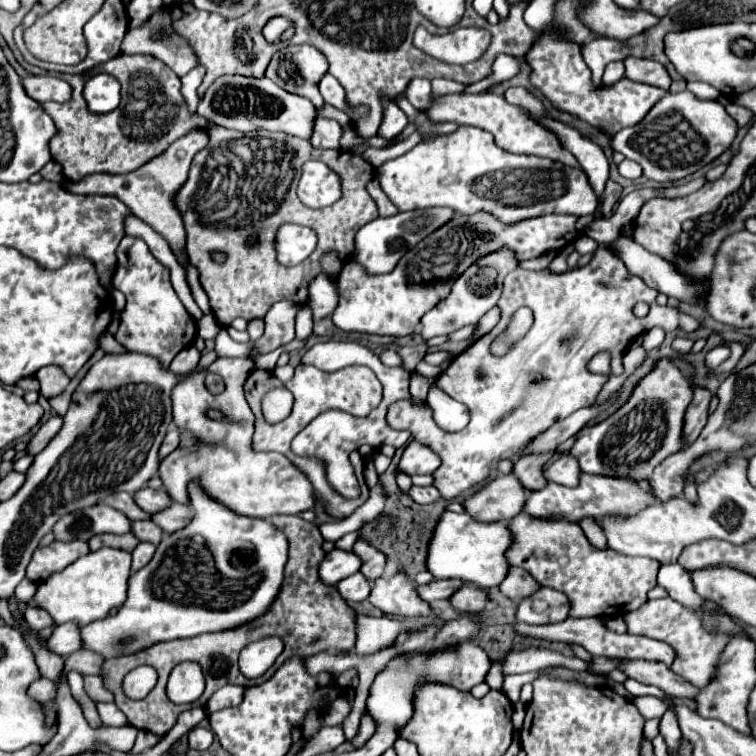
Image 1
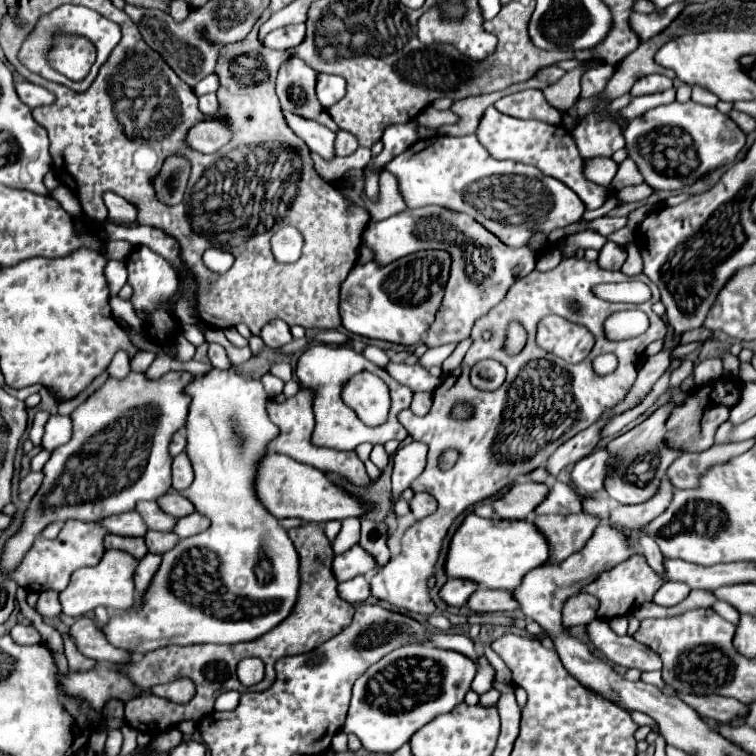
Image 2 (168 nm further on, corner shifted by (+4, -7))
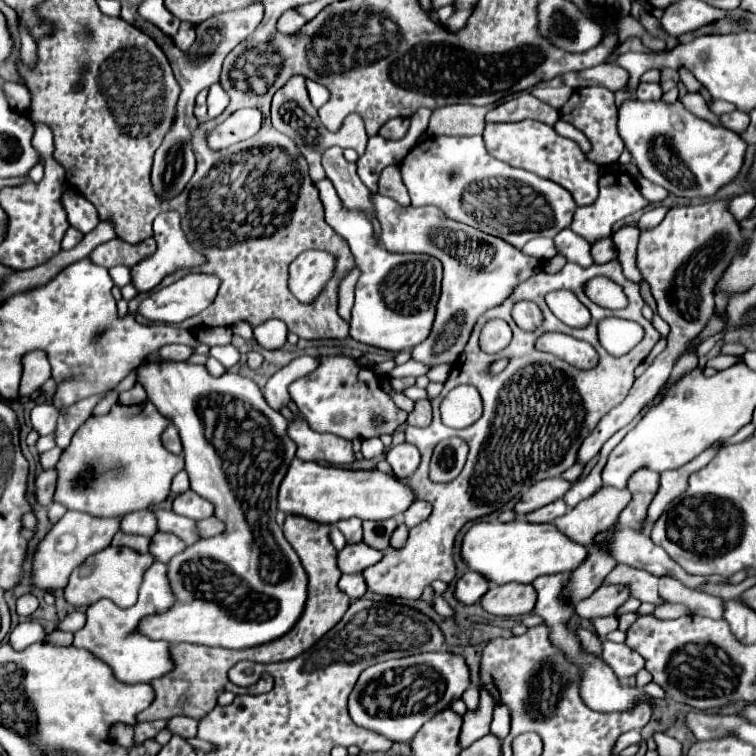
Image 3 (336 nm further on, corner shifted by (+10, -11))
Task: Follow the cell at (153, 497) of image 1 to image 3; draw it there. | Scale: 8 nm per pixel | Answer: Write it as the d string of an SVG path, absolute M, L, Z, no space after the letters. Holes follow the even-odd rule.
M186 491L174 499L172 511L178 515L184 515L184 517L190 517L194 521L202 521L202 519L214 515L214 505L208 503L206 499L202 499L200 495L196 495L194 491Z

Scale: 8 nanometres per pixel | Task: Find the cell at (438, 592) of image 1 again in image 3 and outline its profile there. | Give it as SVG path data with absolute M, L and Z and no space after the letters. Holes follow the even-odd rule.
M468 571L456 585L456 599L466 603L466 605L472 605L472 603L478 603L482 599L482 595L490 589L490 583L488 579L484 579L484 575L476 573L476 571Z

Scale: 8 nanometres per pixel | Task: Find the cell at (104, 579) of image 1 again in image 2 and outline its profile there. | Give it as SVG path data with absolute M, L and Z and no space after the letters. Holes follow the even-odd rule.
M106 551L104 557L96 567L82 567L72 573L72 579L68 587L60 593L60 605L62 613L68 617L82 617L96 607L108 607L108 609L130 609L134 605L134 567L138 565L138 559L134 559L126 551Z

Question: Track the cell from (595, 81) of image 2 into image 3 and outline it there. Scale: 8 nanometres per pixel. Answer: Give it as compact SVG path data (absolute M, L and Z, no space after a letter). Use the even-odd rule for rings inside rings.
M586 87L582 91L574 91L568 103L560 109L560 119L572 123L576 129L580 129L592 143L592 151L588 153L588 159L598 165L610 165L616 163L620 153L624 151L624 143L618 135L616 129L616 119L618 119L618 109L614 103L614 93L604 89L604 87Z

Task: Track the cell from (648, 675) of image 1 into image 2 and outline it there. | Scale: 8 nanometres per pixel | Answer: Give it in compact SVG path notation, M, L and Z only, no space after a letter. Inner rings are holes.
M676 693L676 695L704 719L728 723L732 717L746 717L748 713L748 707L738 703L736 699L726 699L718 695L694 695L694 693L692 695Z

